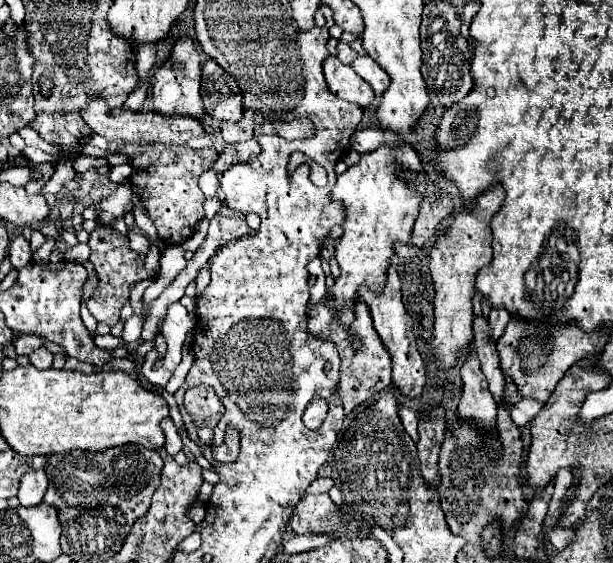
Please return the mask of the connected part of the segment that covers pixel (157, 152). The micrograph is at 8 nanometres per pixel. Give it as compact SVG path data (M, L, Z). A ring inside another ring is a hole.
M153 143L153 145L123 145L119 149L119 153L127 153L127 155L133 157L131 159L133 173L131 173L129 181L131 181L133 193L145 203L147 215L153 221L153 225L155 225L157 235L161 237L161 241L177 245L177 243L183 243L179 239L191 237L193 231L195 231L195 225L203 219L203 191L199 189L197 181L199 181L201 173L211 168L217 160L219 153L214 148L209 147L204 149L189 149L189 147L183 147L183 145L165 147L165 145L157 145L157 143Z

